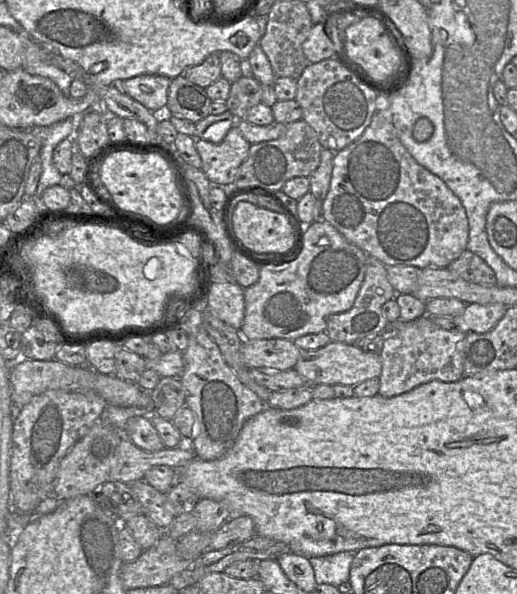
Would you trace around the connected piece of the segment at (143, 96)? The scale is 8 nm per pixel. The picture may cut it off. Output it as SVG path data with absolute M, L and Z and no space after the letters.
M145 74L118 83L120 89L155 114L163 114L168 101L171 78Z

